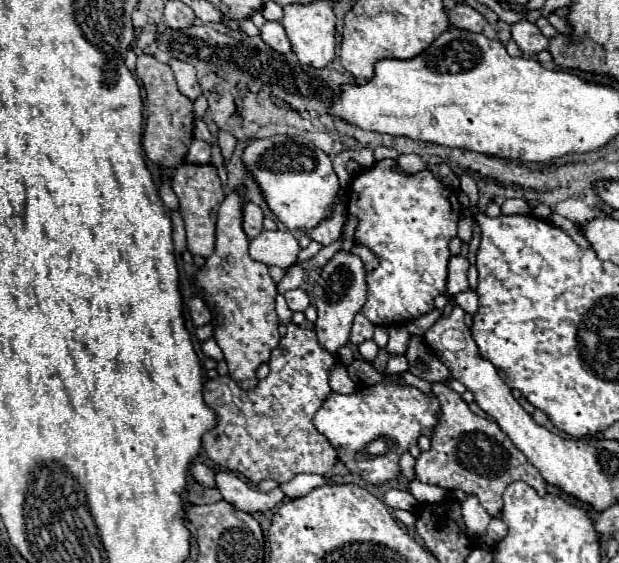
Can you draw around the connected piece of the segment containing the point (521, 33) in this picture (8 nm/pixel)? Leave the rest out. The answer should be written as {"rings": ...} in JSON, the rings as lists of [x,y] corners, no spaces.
{"rings":[[[520,20],[512,24],[512,38],[520,46],[522,52],[542,52],[548,48],[548,38],[540,32],[534,22]]]}

